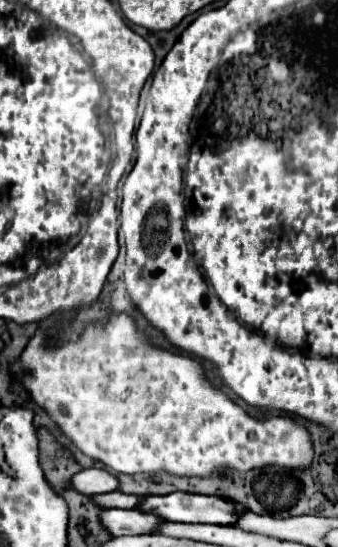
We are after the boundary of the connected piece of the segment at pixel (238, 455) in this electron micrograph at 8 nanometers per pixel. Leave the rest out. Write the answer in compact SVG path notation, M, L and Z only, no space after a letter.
M125 313L111 315L105 327L101 327L101 325L89 325L77 343L59 343L53 349L45 347L45 335L41 331L37 331L37 335L25 347L25 351L23 351L23 355L21 355L19 361L21 361L21 381L23 381L25 389L31 393L33 401L39 407L47 409L49 413L53 413L57 425L65 431L65 435L85 455L101 461L113 473L155 473L155 471L167 471L167 473L173 473L173 475L189 475L189 477L191 475L199 475L199 477L205 477L205 475L221 473L221 471L227 471L227 469L235 469L239 473L245 473L249 469L267 467L267 465L279 465L279 467L289 467L289 469L307 469L311 465L313 443L311 443L309 431L305 427L301 427L297 421L293 421L289 417L265 417L261 421L249 417L225 393L221 393L221 391L217 391L217 389L211 387L211 383L205 379L203 369L201 369L201 365L197 361L193 361L191 357L175 355L175 353L169 353L169 351L163 351L163 349L157 349L157 347L149 345L147 337L137 331L133 319L127 317Z

